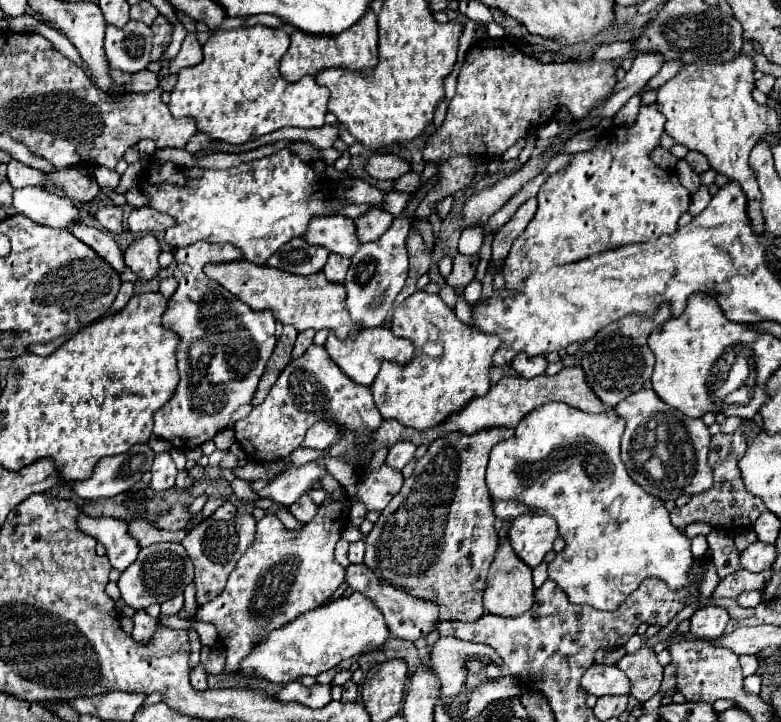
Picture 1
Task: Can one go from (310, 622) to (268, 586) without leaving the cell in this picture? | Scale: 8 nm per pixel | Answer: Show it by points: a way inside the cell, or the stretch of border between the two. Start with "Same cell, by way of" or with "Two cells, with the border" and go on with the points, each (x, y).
Two cells, with the border (277, 630), (288, 622), (294, 621), (294, 618), (297, 618), (300, 614), (305, 614), (310, 610), (314, 610), (314, 608), (319, 608), (327, 602)

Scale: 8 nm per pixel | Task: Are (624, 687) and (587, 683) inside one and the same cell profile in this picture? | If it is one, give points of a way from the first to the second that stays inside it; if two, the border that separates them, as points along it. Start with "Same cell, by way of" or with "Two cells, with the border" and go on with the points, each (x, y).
Same cell, by way of (620, 677), (611, 679)

